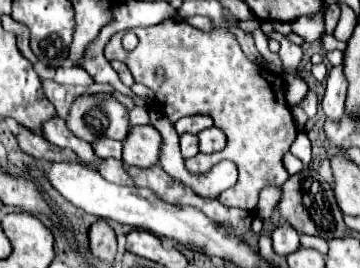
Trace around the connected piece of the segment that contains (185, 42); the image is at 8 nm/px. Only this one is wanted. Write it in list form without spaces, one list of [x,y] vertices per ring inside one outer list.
[[[170,20],[152,28],[134,28],[134,34],[140,42],[132,52],[122,48],[122,32],[116,32],[108,40],[104,56],[108,60],[124,62],[138,84],[152,88],[162,112],[172,122],[192,114],[212,116],[214,124],[228,136],[226,148],[212,155],[200,152],[186,159],[185,166],[192,174],[204,174],[210,172],[220,160],[232,160],[238,166],[238,182],[224,190],[216,200],[224,206],[252,212],[264,186],[280,186],[290,176],[282,164],[282,158],[294,142],[298,130],[284,98],[282,76],[264,78],[260,66],[244,56],[236,36],[224,28],[202,32],[188,22]]]

